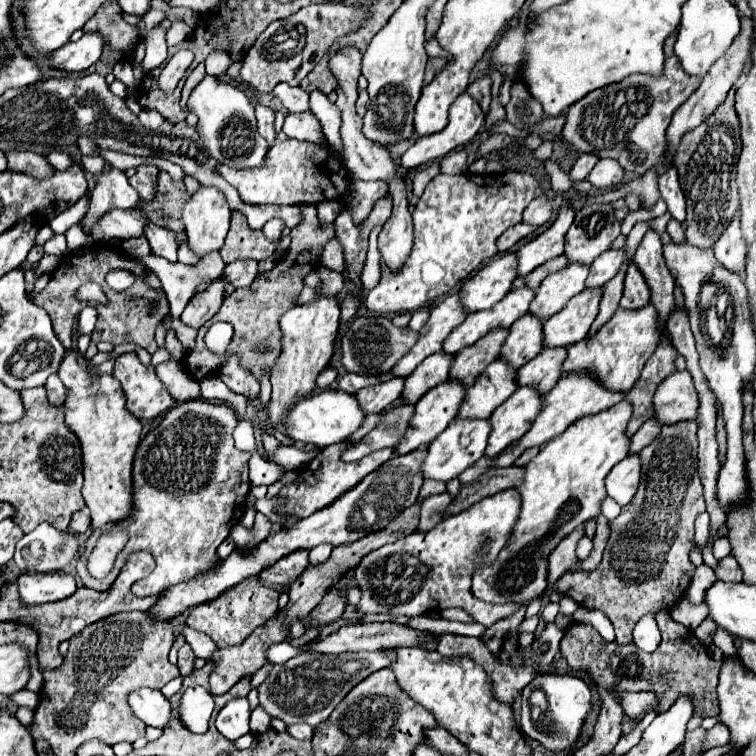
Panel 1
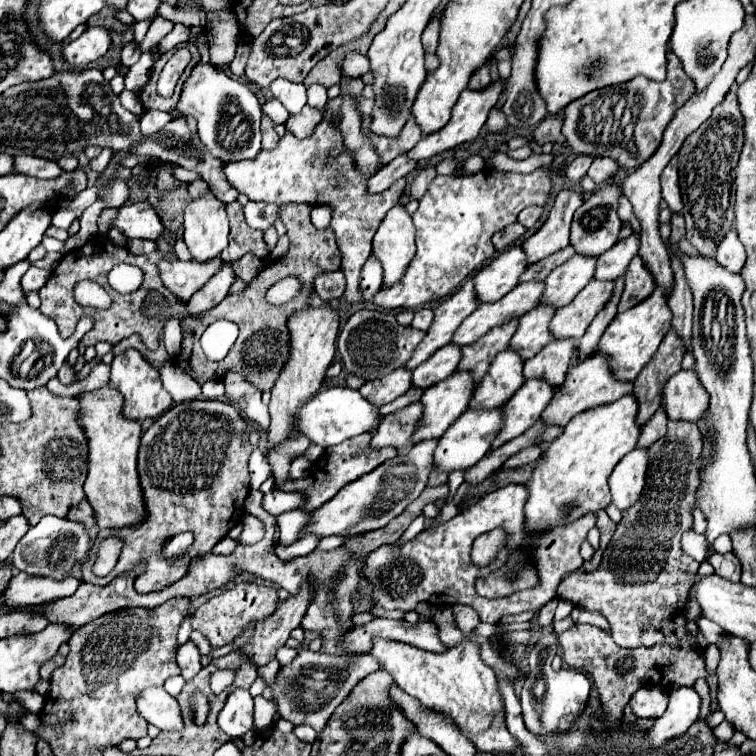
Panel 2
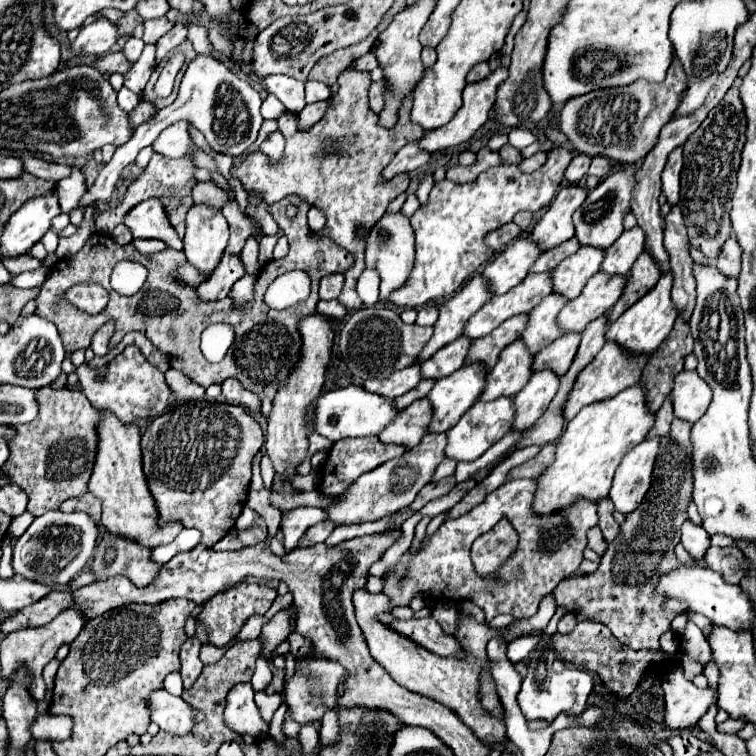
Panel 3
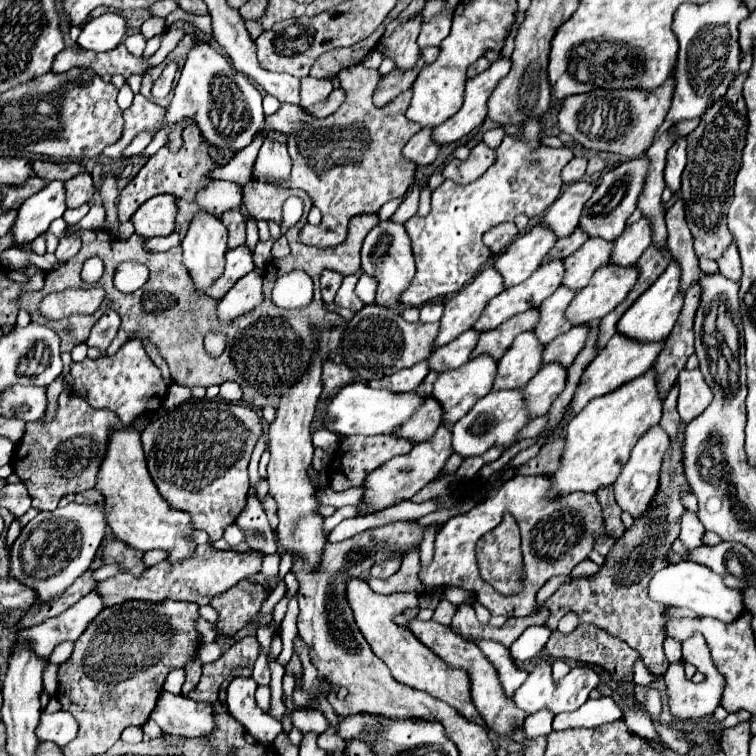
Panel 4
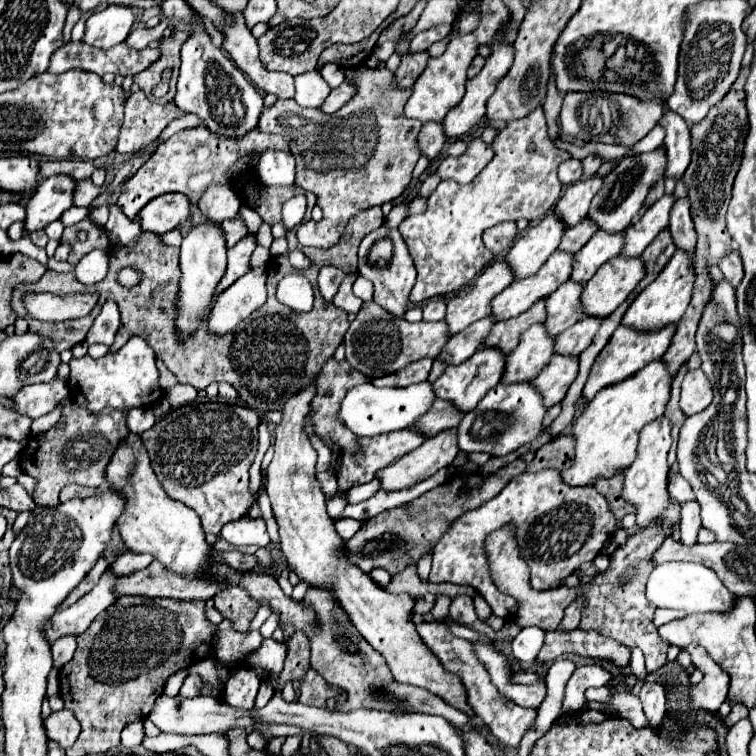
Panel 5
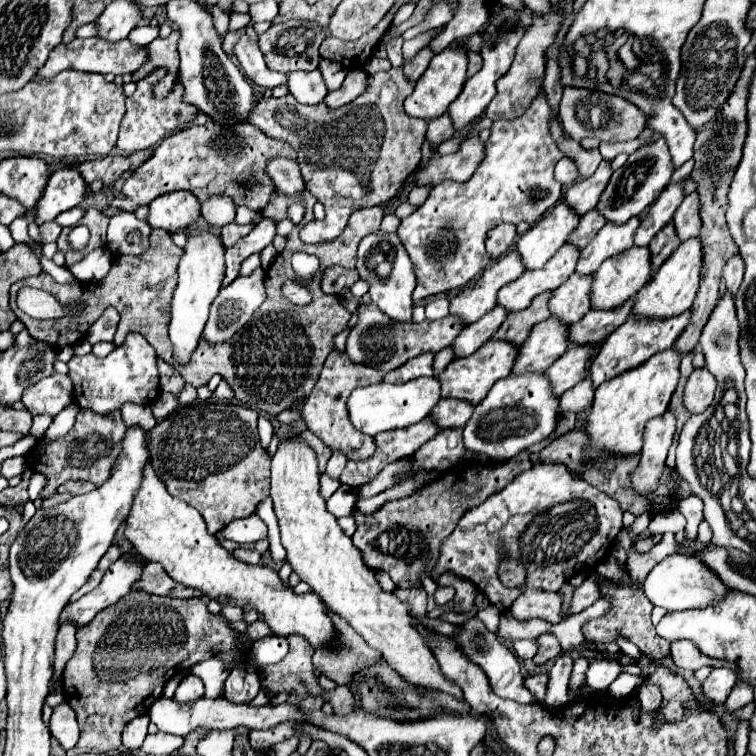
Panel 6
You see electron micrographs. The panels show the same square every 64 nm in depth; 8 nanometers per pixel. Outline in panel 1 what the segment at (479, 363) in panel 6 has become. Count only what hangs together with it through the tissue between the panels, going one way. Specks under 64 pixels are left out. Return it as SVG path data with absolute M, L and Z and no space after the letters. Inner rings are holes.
M446 380L432 390L428 390L418 402L410 428L396 448L402 454L408 454L416 448L428 446L438 434L442 434L452 420L456 420L458 410L466 398L466 388L460 380Z

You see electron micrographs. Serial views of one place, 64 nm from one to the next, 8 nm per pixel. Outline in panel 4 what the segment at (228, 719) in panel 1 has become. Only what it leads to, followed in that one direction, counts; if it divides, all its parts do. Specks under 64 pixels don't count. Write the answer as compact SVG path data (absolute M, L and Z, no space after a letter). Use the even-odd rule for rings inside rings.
M234 678L228 686L228 712L244 726L246 732L250 732L260 744L272 744L272 740L284 732L282 724L278 720L272 720L272 716L264 714L254 700L256 682L254 678Z

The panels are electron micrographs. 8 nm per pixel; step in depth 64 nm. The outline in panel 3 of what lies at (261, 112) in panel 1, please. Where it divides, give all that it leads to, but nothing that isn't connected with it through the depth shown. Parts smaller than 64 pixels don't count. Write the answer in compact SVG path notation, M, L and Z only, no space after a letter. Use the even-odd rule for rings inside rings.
M280 130L272 132L262 144L260 144L260 152L268 158L270 166L278 166L280 160L284 160L284 136Z

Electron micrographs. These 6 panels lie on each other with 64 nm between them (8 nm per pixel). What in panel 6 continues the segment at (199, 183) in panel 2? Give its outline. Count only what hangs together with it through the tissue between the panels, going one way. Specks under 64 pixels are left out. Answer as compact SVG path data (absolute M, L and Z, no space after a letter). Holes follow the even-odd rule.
M212 196L206 202L202 202L202 216L212 228L222 228L230 222L234 222L236 206L228 196Z

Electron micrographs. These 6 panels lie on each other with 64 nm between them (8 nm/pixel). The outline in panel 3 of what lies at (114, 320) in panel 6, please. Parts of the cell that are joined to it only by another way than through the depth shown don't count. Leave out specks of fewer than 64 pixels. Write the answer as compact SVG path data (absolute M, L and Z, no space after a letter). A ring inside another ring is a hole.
M106 322L102 328L98 328L98 332L92 336L92 344L90 348L94 350L96 356L104 356L108 352L108 342L114 334L114 322Z

